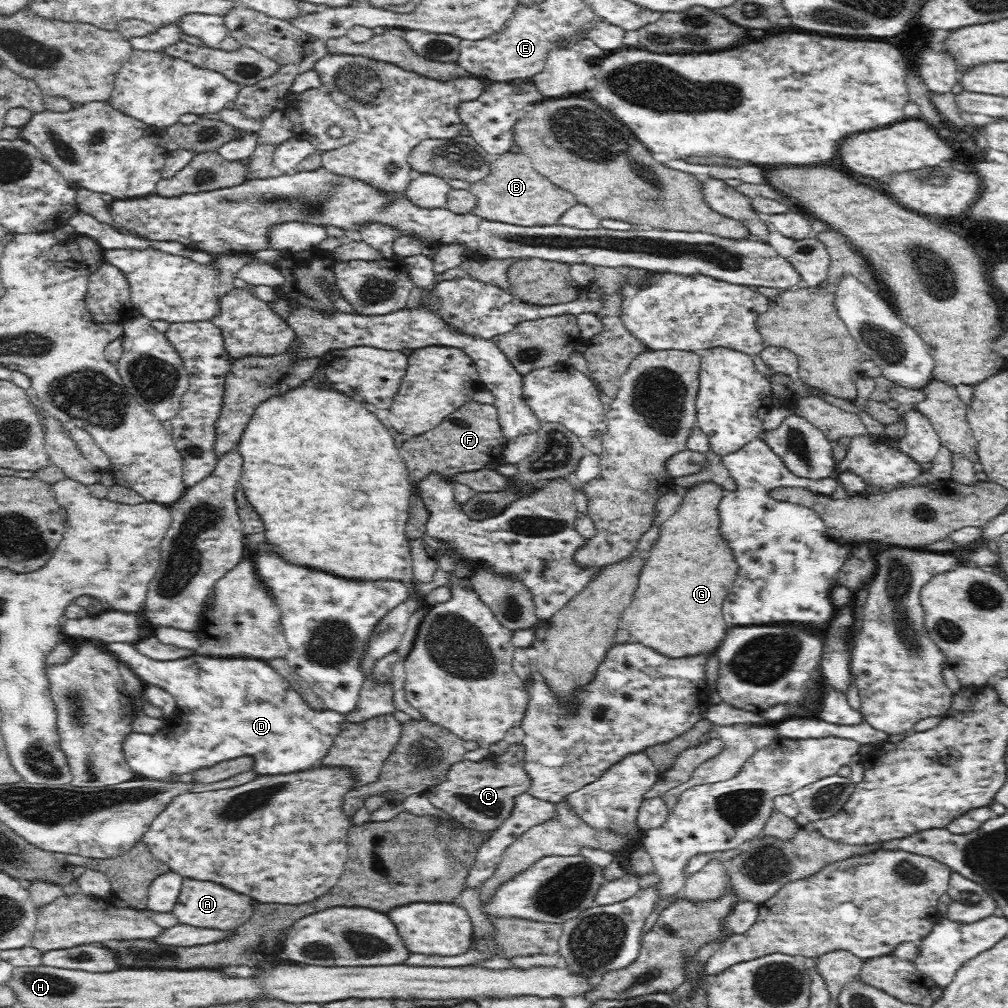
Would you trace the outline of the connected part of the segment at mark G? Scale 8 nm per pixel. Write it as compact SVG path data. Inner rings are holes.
M700 482L688 488L688 493L677 512L662 526L658 541L648 552L646 566L640 572L638 586L630 607L621 614L624 628L631 634L631 641L648 646L670 658L682 658L714 652L726 636L728 626L722 616L722 602L734 584L734 558L730 558L730 550L722 546L722 538L714 534L718 530L718 508L724 489L717 483Z

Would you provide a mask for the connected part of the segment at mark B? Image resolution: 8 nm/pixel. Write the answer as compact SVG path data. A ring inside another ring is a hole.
M520 153L496 156L489 165L487 176L473 182L469 191L477 198L477 205L471 212L484 220L505 222L518 226L550 226L577 203L571 192L556 186L540 174L531 160Z

